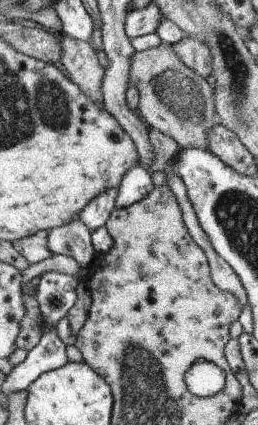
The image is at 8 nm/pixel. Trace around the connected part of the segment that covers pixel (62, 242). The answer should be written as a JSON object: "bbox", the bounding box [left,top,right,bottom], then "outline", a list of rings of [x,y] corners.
{"bbox":[47,217,96,267],"outline":[[[79,217],[52,228],[47,233],[47,249],[52,254],[70,256],[80,266],[92,267],[96,251],[91,243],[91,232]]]}

